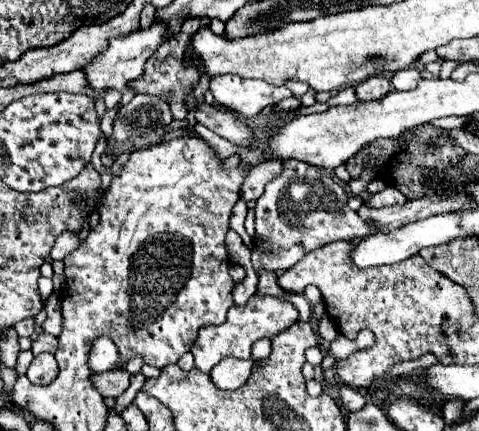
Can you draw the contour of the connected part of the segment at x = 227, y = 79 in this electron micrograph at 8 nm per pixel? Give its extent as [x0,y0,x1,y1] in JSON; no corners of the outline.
[209,74,293,118]

